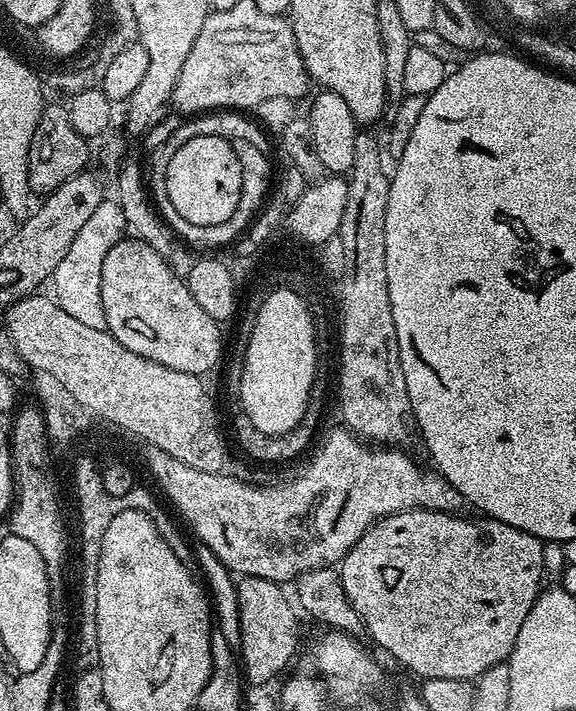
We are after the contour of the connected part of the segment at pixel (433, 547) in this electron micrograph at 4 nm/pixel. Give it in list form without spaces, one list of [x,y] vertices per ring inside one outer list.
[[[416,509],[414,511],[399,512],[390,515],[384,520],[379,520],[372,525],[364,537],[344,555],[338,565],[340,573],[340,584],[344,588],[346,598],[357,610],[364,623],[365,633],[384,650],[386,650],[396,661],[404,667],[420,676],[421,679],[437,680],[474,680],[494,665],[505,663],[512,655],[514,642],[517,641],[518,633],[526,620],[537,597],[542,591],[545,583],[544,562],[545,541],[540,540],[534,534],[520,532],[514,526],[506,526],[492,517],[478,516],[476,520],[466,518],[462,514],[439,512],[436,509]]]

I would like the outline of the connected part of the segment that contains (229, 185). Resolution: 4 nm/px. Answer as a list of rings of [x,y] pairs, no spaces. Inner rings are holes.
[[[201,134],[190,138],[174,158],[163,165],[163,195],[174,202],[174,210],[194,226],[214,226],[226,222],[238,206],[242,194],[242,166],[238,154],[232,149],[232,140],[220,136]]]

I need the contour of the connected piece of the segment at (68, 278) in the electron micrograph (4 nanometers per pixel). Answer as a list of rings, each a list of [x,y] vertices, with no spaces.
[[[106,198],[99,204],[97,210],[90,214],[90,219],[82,229],[78,230],[77,237],[70,244],[70,250],[58,264],[57,270],[50,284],[54,286],[53,297],[57,304],[62,306],[66,314],[83,323],[87,327],[106,330],[105,307],[102,306],[101,274],[102,264],[106,254],[113,249],[118,241],[125,237],[125,214],[115,200]]]

